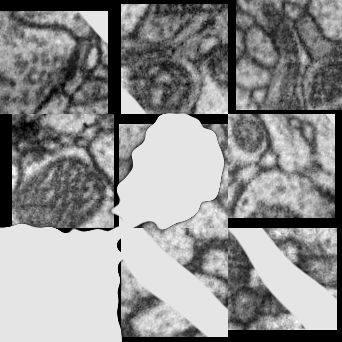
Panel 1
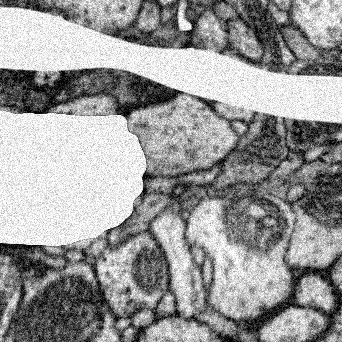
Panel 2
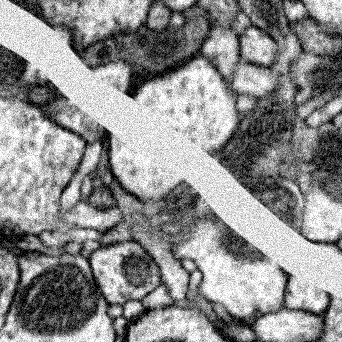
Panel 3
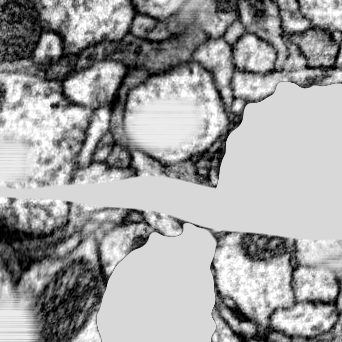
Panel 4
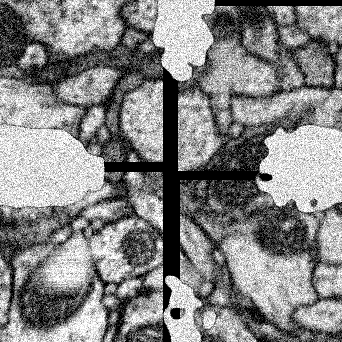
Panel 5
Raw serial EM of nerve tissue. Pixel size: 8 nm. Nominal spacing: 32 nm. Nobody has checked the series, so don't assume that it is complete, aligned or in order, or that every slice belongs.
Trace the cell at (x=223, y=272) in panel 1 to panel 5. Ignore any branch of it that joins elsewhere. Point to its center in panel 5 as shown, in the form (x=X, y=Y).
(x=331, y=280)

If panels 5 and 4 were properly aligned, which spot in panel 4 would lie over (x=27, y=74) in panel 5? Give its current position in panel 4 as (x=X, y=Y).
(x=41, y=70)

